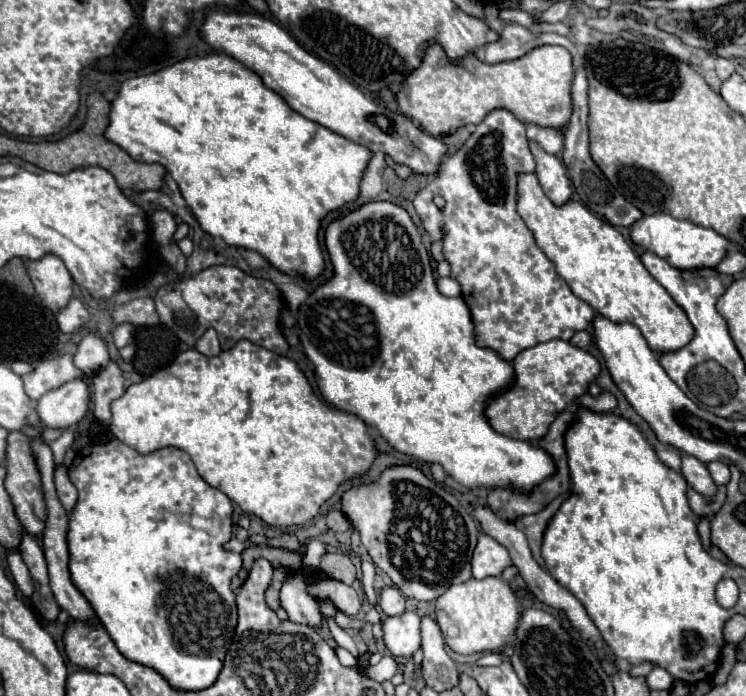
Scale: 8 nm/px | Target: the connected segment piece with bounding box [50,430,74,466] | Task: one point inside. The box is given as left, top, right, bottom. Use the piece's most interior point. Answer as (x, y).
(59, 448)

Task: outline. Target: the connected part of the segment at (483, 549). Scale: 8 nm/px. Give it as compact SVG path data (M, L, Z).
M480 534L472 556L472 576L476 580L488 578L488 576L500 576L502 570L510 564L512 562L510 562L508 550L500 546L494 538Z

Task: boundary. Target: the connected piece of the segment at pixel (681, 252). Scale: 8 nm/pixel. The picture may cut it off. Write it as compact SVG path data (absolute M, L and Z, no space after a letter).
M656 212L652 216L644 216L636 220L636 224L630 226L630 240L642 248L644 252L652 252L668 264L672 264L678 270L690 270L690 268L716 268L716 264L726 256L728 240L720 234L716 234L710 228L696 226L688 220L676 220L670 214Z

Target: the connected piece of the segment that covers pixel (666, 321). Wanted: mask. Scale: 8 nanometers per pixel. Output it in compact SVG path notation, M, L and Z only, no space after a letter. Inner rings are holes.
M534 174L518 176L518 214L534 234L542 252L556 264L558 274L566 280L570 290L600 316L618 324L634 324L648 346L658 354L676 352L692 340L694 326L686 312L650 276L642 260L612 224L594 216L578 202L568 202L560 208L554 206L542 192Z

